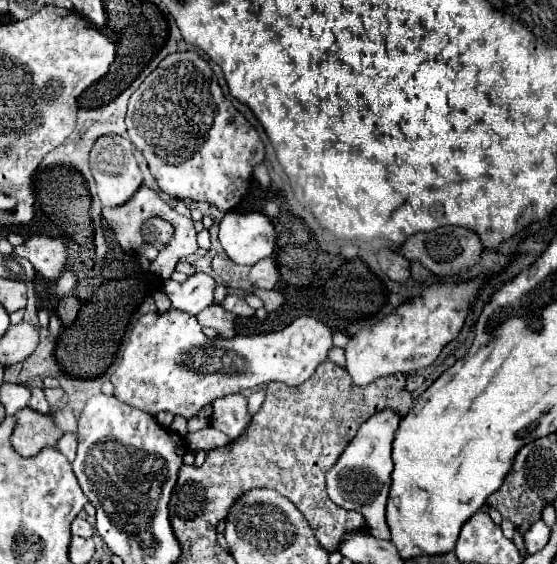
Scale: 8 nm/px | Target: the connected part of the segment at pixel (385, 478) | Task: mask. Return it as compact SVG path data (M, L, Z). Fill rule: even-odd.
M384 408L376 412L366 424L360 426L358 434L348 444L340 460L326 474L328 496L334 498L338 506L364 514L368 522L368 532L382 540L390 540L384 508L386 508L386 498L388 498L388 488L390 488L390 474L392 474L392 458L390 458L392 442L400 426L400 420L402 416L392 408Z

